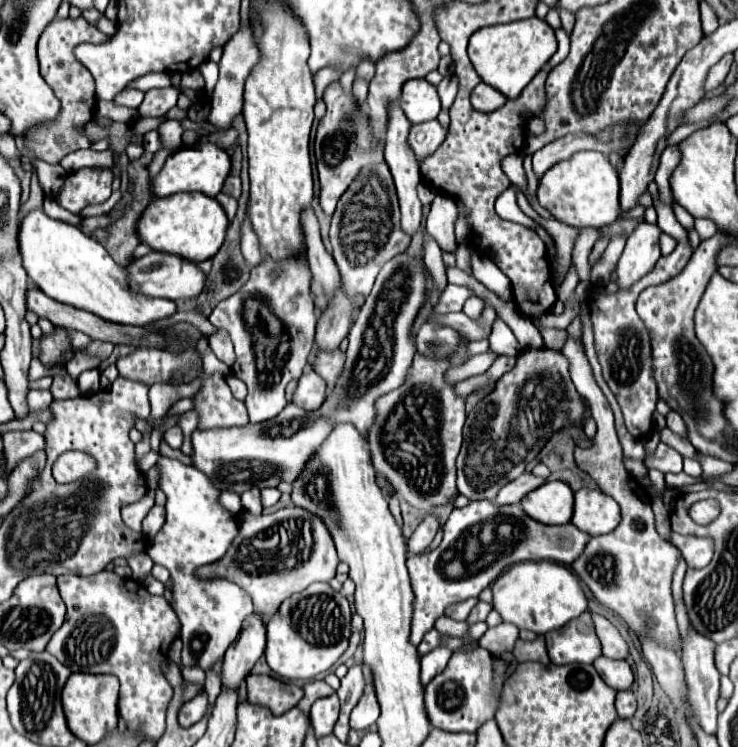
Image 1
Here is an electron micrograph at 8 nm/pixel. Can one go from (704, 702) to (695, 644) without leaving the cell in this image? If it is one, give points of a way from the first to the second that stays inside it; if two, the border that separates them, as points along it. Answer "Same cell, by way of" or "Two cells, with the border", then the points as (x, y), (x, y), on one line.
Same cell, by way of (703, 701), (696, 683)

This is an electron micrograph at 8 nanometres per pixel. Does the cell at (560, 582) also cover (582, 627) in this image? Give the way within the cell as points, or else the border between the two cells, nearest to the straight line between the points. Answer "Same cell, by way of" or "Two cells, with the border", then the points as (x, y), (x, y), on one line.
Two cells, with the border (545, 635), (554, 629), (563, 627), (572, 619), (577, 619), (589, 608)

